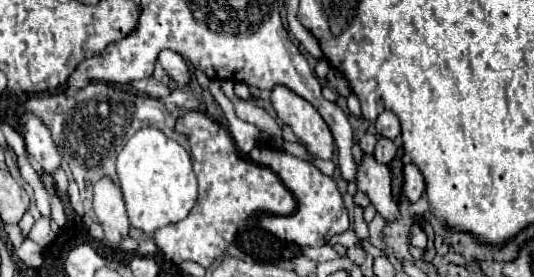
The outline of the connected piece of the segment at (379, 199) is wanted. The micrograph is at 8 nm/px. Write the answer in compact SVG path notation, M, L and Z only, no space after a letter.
M363 155L361 159L357 189L367 193L371 205L381 217L397 219L397 203L391 197L391 171L387 165L377 163L373 155Z

